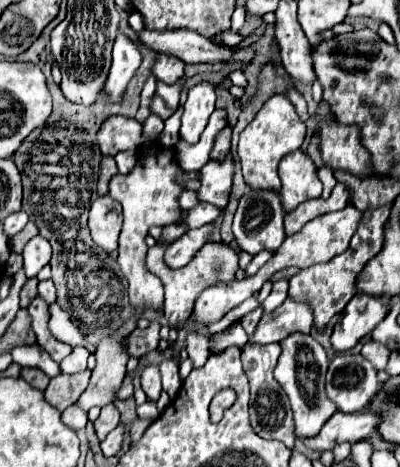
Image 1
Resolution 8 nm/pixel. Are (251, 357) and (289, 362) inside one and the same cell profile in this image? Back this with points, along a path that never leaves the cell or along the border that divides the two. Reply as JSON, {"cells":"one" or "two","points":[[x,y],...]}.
{"cells":"two","points":[[280,343],[282,353],[274,368],[273,375],[276,382],[282,387],[282,390],[288,395],[291,409],[293,410],[293,435],[295,437]]}

